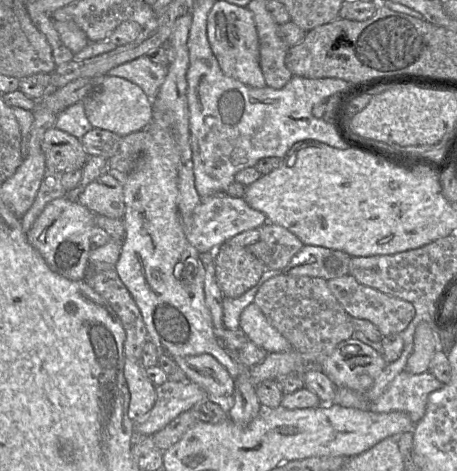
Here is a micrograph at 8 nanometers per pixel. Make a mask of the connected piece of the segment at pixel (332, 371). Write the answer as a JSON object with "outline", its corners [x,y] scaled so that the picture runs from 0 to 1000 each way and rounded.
{"outline":[[[786,722],[744,728],[700,775],[700,783],[740,822],[801,832],[847,777],[836,752]]]}

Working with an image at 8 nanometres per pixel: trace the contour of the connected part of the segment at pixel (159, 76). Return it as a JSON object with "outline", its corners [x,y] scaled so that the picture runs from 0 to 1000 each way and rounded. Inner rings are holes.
{"outline":[[[309,119],[245,144],[234,159],[298,178],[335,214],[361,170],[365,142],[333,134],[322,119]]]}

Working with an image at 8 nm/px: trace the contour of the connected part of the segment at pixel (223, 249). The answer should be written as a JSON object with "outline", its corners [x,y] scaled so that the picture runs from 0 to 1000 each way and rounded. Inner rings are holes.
{"outline":[[[492,516],[468,535],[470,588],[488,626],[519,633],[558,607],[580,561],[538,524]]]}

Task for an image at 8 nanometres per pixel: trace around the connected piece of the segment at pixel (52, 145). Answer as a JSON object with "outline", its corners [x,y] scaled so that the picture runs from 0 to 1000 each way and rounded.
{"outline":[[[118,268],[98,280],[90,316],[98,335],[98,359],[131,367],[182,357],[195,333],[177,297]]]}

